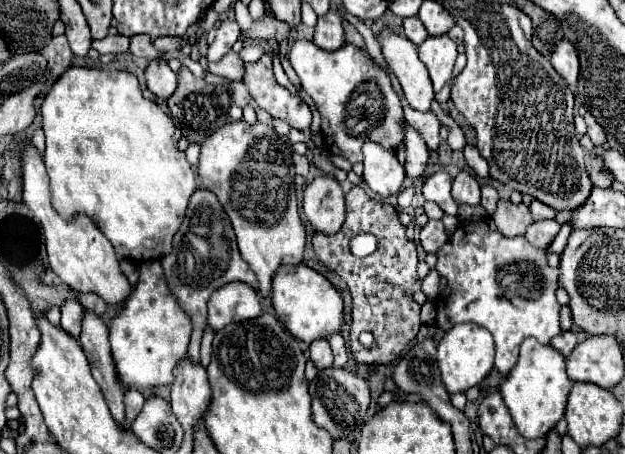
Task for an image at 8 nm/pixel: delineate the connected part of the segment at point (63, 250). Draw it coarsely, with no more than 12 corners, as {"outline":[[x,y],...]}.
{"outline":[[35,144],[21,148],[23,204],[51,270],[121,304],[131,284],[89,216],[63,218]]}

